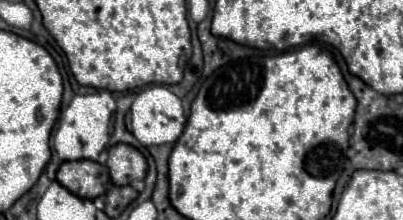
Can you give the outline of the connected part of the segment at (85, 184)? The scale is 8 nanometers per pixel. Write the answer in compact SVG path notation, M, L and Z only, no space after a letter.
M68 161L62 163L56 173L58 183L62 183L70 193L82 199L96 199L106 193L110 183L108 167L96 161Z

